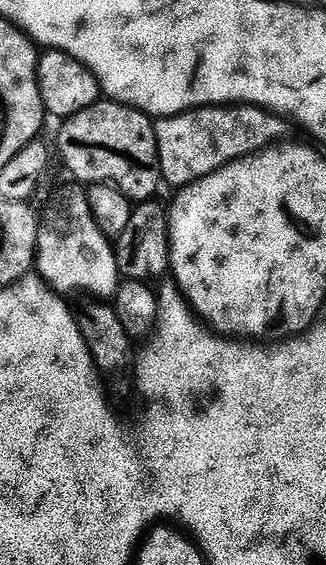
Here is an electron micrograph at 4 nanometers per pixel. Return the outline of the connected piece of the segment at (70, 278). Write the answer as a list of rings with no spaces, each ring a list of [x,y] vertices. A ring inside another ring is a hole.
[[[67,179],[52,191],[50,204],[43,210],[38,229],[38,251],[35,255],[37,274],[55,291],[69,295],[72,291],[84,291],[93,298],[108,301],[118,294],[122,278],[115,257],[115,246],[99,229],[91,210],[87,188],[74,179]]]

